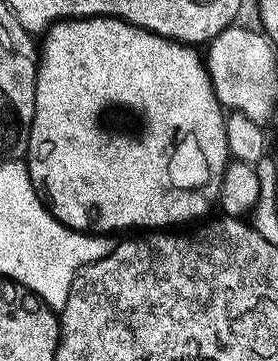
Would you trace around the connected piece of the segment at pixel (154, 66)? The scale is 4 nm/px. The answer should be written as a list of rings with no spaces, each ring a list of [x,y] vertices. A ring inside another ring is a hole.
[[[94,16],[83,20],[66,20],[54,23],[48,29],[45,40],[45,53],[39,56],[37,69],[37,116],[33,127],[29,129],[29,160],[27,167],[30,176],[43,189],[48,203],[58,220],[67,228],[74,230],[89,230],[92,224],[101,228],[153,228],[149,230],[177,230],[180,224],[189,224],[192,220],[201,220],[212,208],[218,207],[221,198],[221,187],[225,181],[225,171],[231,163],[229,150],[229,128],[225,124],[226,113],[217,101],[216,90],[213,87],[210,69],[205,69],[196,47],[178,44],[156,36],[142,28],[136,28],[125,20],[111,16]],[[112,108],[126,108],[137,116],[145,116],[145,129],[138,136],[124,136],[121,132],[112,132],[109,128],[101,128],[101,119],[105,112]]]

